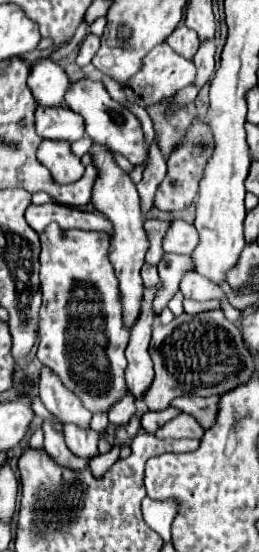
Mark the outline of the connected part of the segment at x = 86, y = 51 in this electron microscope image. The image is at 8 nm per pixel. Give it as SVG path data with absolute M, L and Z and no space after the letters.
M89 32L89 34L85 36L85 40L81 42L81 46L79 46L77 64L79 64L79 66L85 66L85 64L89 64L89 62L91 62L91 58L95 56L95 52L99 50L99 44L101 44L101 38Z

